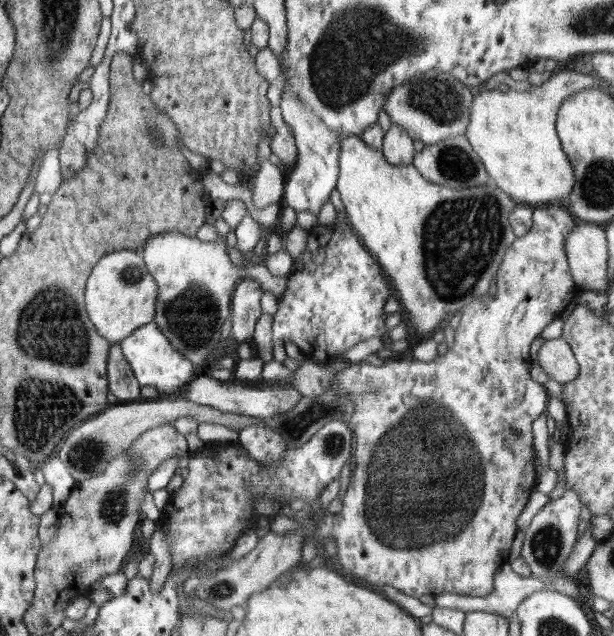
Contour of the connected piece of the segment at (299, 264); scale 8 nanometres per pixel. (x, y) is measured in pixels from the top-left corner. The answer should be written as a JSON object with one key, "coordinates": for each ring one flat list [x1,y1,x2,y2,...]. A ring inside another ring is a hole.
{"coordinates":[[336,188,330,192,328,202,334,206,336,220,328,228,316,224,308,230,306,250,302,252,302,256,294,258,290,274,284,276,288,280,286,290,278,298,278,310,272,320,272,344,278,340,282,340,284,346,286,342,294,342,300,350,300,356,308,358,314,364,328,364,330,360,346,356,350,348,356,348,364,340,380,338,386,330,384,302,390,296,390,290,386,288,386,282,380,274,382,268,376,264,374,256,370,256,370,252,360,244,354,230,348,226,348,214,342,206,340,192,336,192]]}

